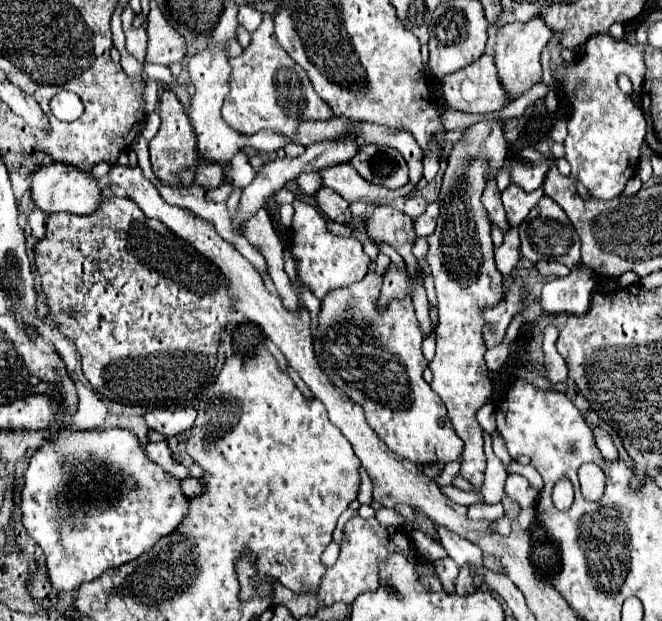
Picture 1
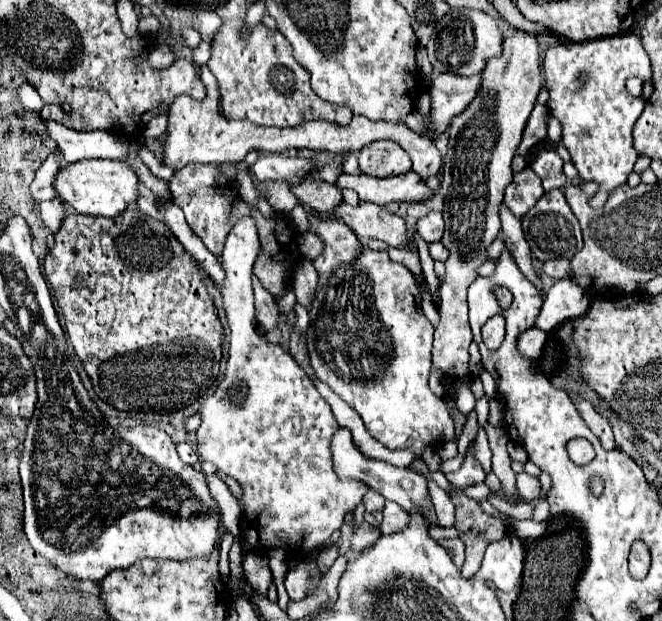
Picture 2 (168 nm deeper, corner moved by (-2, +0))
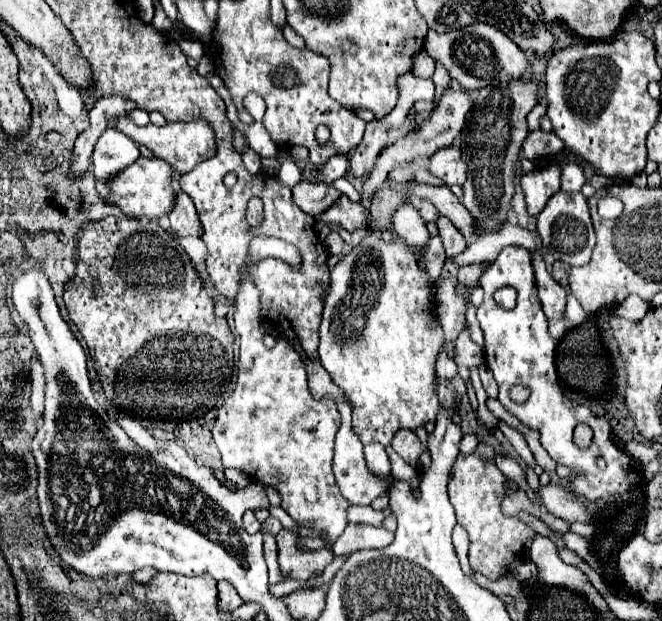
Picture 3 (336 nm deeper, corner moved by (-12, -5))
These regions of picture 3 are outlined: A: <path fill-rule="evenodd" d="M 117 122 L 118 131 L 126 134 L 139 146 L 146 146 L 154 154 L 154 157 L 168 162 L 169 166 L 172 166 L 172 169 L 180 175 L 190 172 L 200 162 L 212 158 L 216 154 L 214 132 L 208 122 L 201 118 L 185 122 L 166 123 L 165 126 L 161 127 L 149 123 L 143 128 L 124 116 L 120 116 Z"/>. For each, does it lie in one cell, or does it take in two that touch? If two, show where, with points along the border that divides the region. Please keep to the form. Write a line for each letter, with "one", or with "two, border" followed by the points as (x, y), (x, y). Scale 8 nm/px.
A: one

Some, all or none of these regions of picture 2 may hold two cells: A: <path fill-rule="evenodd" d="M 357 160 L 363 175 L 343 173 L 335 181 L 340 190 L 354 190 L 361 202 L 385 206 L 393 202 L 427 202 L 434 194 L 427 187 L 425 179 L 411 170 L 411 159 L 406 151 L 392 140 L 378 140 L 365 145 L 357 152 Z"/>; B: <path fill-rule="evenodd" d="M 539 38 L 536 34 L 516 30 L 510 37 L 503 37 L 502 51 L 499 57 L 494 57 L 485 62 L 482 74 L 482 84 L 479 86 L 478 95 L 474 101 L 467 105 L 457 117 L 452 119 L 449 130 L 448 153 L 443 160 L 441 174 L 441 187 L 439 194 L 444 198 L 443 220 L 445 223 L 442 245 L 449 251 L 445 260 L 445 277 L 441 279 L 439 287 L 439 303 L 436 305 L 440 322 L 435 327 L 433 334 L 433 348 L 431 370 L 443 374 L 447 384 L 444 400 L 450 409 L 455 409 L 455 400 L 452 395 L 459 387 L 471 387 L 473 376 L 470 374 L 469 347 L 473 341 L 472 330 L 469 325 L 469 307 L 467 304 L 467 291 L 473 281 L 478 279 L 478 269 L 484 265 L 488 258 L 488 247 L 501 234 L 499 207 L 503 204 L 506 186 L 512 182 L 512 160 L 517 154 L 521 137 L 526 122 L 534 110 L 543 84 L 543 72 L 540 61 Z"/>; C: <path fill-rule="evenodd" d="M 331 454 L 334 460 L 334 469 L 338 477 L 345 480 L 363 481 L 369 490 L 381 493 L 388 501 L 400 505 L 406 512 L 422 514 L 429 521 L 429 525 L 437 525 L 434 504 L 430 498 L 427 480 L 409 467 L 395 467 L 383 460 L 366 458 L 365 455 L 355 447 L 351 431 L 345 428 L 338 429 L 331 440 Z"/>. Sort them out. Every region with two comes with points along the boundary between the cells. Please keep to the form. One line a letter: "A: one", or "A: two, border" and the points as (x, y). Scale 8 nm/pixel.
A: two, border (410, 170), (385, 178), (363, 174)
B: one
C: one

